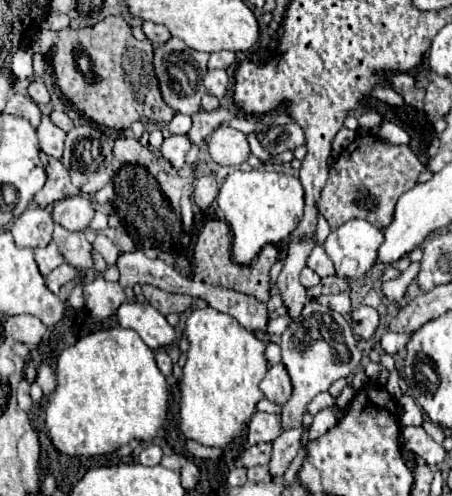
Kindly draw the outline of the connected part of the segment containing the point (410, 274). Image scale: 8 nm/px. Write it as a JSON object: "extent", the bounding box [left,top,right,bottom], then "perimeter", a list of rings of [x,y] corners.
{"extent":[382,262,420,302],"perimeter":[[[414,262],[408,270],[404,270],[404,272],[402,272],[402,276],[400,276],[400,278],[384,282],[384,286],[382,286],[384,296],[386,296],[390,302],[398,302],[398,300],[402,300],[402,298],[404,298],[406,288],[408,288],[408,284],[418,276],[418,270],[420,270],[420,264],[416,264],[416,262]]]}

